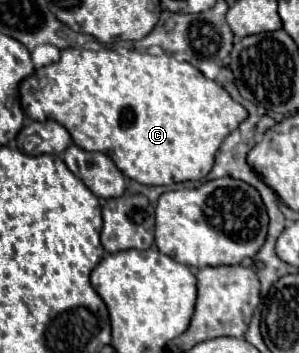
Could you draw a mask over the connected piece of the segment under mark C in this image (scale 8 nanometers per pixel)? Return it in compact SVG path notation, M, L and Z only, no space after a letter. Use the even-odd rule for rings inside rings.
M88 38L90 47L61 50L57 62L19 84L23 112L31 120L59 122L79 148L109 154L115 166L139 184L169 186L205 178L223 138L247 118L247 110L217 86L213 62L195 64L185 52L176 57L176 52L158 46L143 48L139 40L106 45Z

